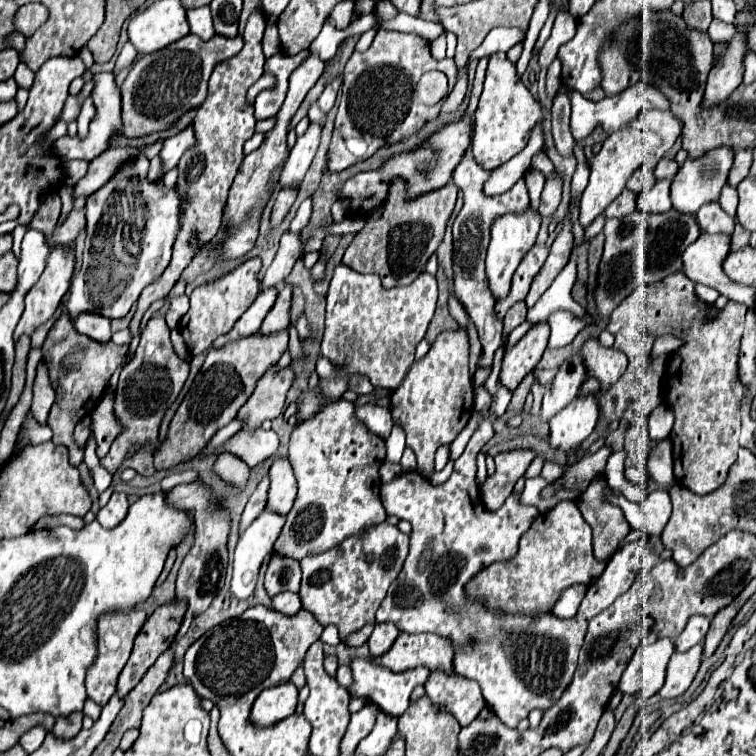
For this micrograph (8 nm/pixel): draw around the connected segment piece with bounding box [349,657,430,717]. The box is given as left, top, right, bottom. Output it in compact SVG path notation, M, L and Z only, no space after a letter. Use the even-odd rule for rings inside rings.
M370 657L353 659L349 666L354 673L354 683L350 687L350 693L358 695L358 697L366 697L372 703L377 704L378 707L382 707L384 713L394 715L394 717L400 717L408 709L414 688L418 685L424 685L430 673L430 669L418 667L402 672L392 671L394 675L386 675L386 667L372 665Z

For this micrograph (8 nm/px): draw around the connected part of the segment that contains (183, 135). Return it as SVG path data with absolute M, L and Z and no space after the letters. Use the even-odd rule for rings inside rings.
M190 123L186 129L182 129L180 133L176 133L176 135L172 135L170 139L166 139L164 141L164 147L162 147L162 151L160 151L160 157L162 157L162 163L164 163L164 171L168 171L168 169L172 169L178 161L180 161L180 157L182 157L182 153L188 149L188 147L192 147L194 145L194 125Z

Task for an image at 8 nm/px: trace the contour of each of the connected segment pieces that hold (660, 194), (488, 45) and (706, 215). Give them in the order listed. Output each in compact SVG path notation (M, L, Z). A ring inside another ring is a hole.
M662 179L652 189L642 191L636 198L636 209L642 213L666 213L672 209L670 203L670 181Z
M498 27L498 29L492 29L484 43L472 53L472 57L486 57L488 53L492 51L508 51L512 45L516 45L518 41L522 39L522 33L520 29L504 29L504 27Z
M706 203L696 213L696 221L704 233L732 233L734 231L734 219L726 215L720 207L720 203Z

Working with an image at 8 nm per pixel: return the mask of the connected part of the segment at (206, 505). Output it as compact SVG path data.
M190 483L190 485L178 485L172 491L168 491L166 495L166 503L170 507L176 509L192 509L196 511L198 517L198 531L196 531L196 539L194 545L188 553L188 557L184 559L180 571L178 571L178 581L176 581L176 599L178 601L186 601L188 609L184 613L182 625L176 633L176 639L172 643L172 647L176 647L178 639L182 639L182 635L188 631L192 619L196 615L200 615L204 609L208 609L208 605L212 603L212 599L216 597L216 593L222 589L224 585L224 575L226 575L226 563L228 563L228 551L226 551L226 539L228 539L228 515L218 511L214 507L214 499L210 497L210 491L206 487L202 487L200 483Z

